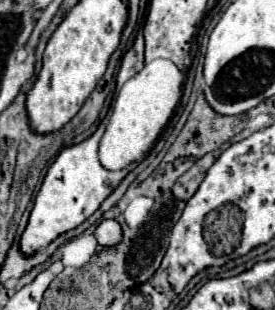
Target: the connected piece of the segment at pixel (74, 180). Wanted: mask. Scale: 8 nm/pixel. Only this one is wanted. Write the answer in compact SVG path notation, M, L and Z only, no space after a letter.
M103 120L93 136L83 140L81 144L63 148L55 162L49 166L43 186L35 198L35 206L29 216L29 224L21 236L21 250L23 254L33 254L41 248L45 248L49 242L53 242L59 234L77 228L83 224L99 206L101 202L119 186L119 182L133 170L133 166L127 166L123 170L105 170L97 158L97 146L103 136L103 130L107 126L107 120Z

